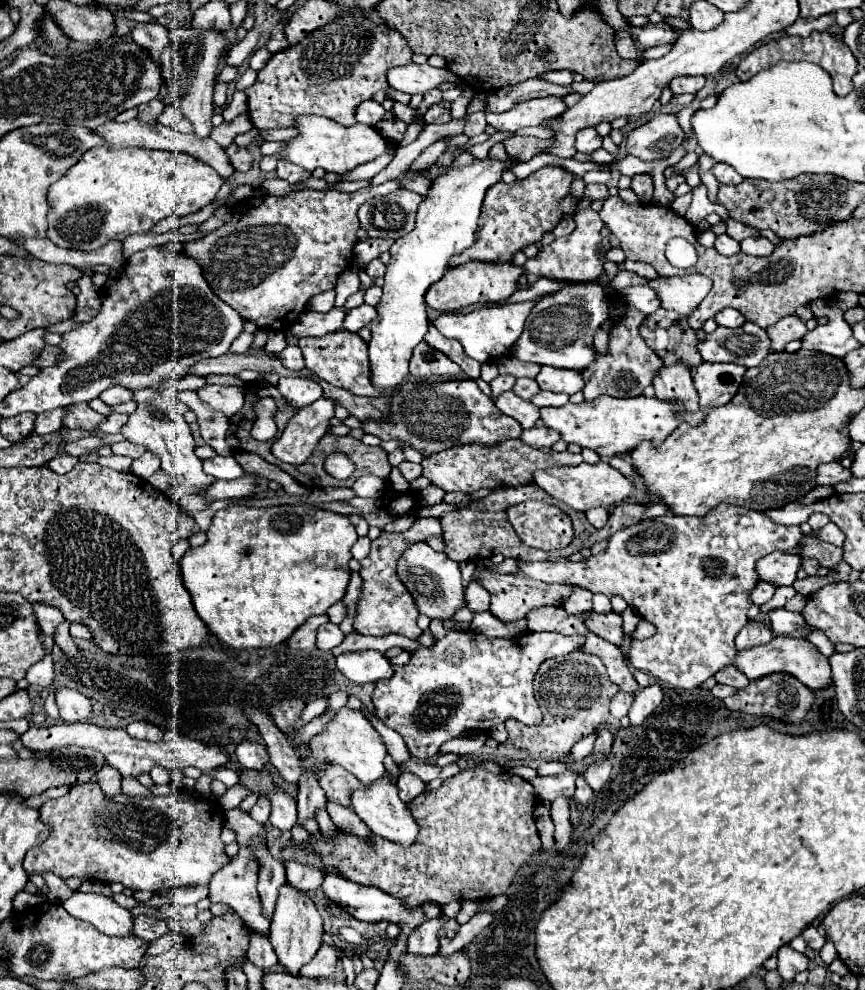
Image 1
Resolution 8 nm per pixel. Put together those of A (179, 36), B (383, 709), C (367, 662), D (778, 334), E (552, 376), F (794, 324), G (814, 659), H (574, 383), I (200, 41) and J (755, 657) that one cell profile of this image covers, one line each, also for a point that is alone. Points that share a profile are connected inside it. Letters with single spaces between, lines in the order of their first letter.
A I
B
C
D F
E H
G J

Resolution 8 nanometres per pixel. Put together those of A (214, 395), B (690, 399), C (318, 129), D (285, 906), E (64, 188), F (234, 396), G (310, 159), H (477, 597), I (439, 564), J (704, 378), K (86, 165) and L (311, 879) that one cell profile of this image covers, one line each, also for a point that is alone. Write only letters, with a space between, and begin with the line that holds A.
A F
B
C G
D
E K
H
I
J
L

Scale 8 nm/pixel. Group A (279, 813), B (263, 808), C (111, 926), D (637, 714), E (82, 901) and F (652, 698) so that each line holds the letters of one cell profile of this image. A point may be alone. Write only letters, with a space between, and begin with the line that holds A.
A
B
C E
D F

